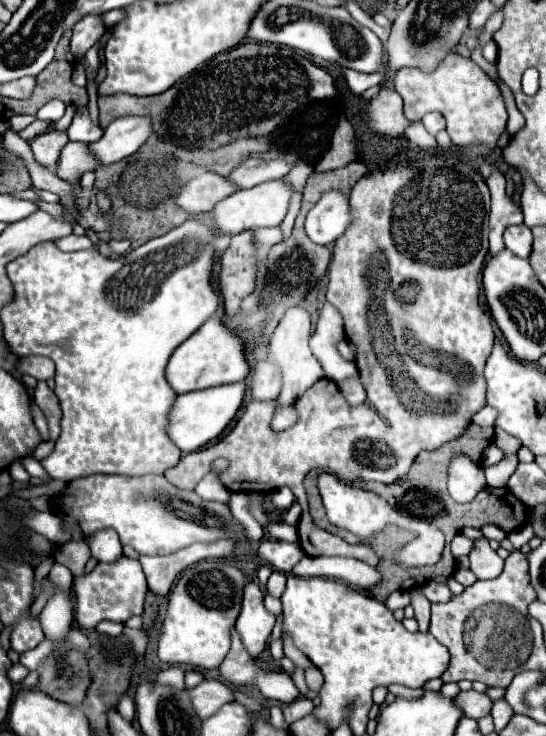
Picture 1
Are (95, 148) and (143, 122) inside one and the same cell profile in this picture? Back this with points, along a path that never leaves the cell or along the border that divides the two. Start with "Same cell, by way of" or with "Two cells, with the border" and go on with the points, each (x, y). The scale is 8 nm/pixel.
Same cell, by way of (131, 138)

